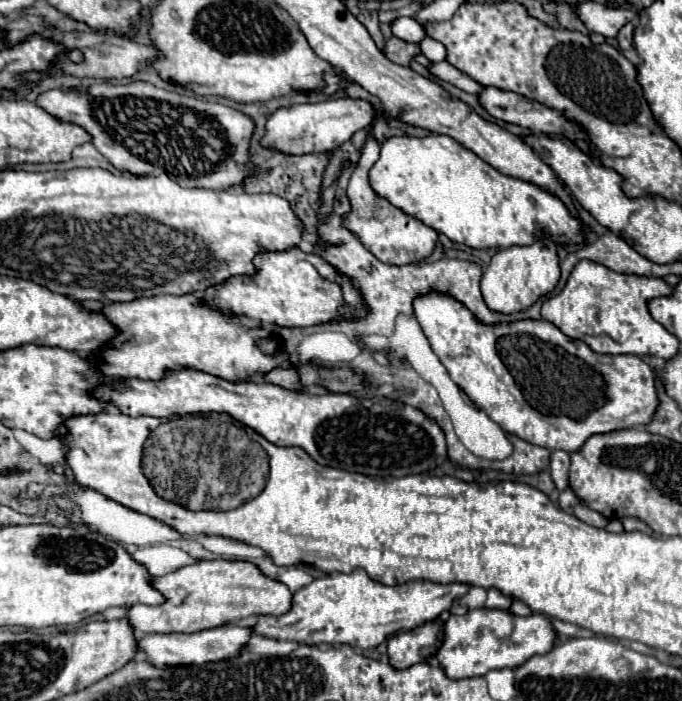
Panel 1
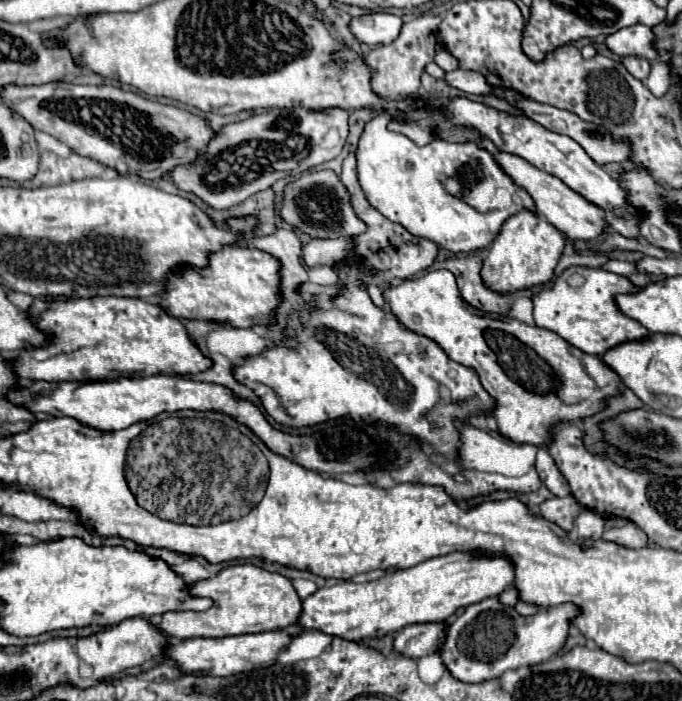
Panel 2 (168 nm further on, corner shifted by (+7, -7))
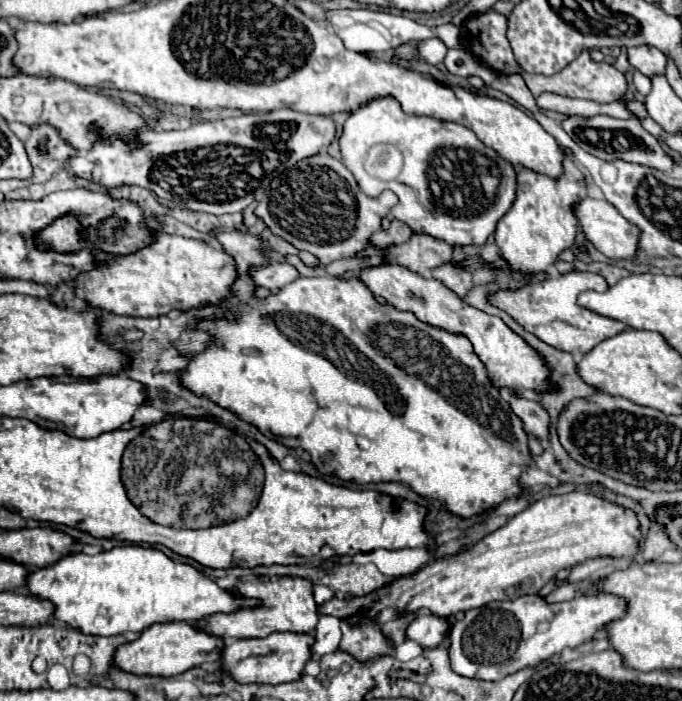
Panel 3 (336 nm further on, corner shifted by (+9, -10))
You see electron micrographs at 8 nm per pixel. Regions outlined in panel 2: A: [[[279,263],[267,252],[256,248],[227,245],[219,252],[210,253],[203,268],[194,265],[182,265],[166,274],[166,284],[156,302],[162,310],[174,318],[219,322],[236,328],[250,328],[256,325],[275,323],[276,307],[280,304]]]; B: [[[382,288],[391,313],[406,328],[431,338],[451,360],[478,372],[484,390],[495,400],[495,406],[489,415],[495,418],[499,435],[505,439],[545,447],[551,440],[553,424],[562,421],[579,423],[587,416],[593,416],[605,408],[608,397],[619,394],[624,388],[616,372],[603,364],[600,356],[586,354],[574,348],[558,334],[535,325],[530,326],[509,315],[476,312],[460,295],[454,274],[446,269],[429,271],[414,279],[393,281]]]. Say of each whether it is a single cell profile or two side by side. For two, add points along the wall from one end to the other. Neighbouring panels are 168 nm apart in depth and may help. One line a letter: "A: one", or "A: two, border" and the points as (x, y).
A: one
B: one

